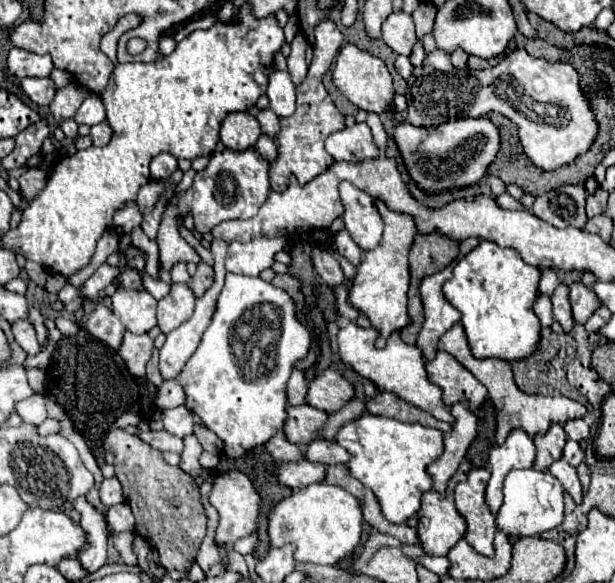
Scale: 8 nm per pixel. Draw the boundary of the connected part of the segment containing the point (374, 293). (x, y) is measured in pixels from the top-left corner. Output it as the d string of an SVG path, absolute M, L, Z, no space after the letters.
M374 201L374 207L384 221L382 241L378 243L378 247L362 253L362 261L356 265L356 275L352 277L348 287L348 303L370 319L372 327L378 331L376 347L382 349L390 333L400 331L410 323L410 317L406 313L406 291L410 281L408 251L412 247L416 227L408 215L398 215L396 211L390 211L382 201Z

